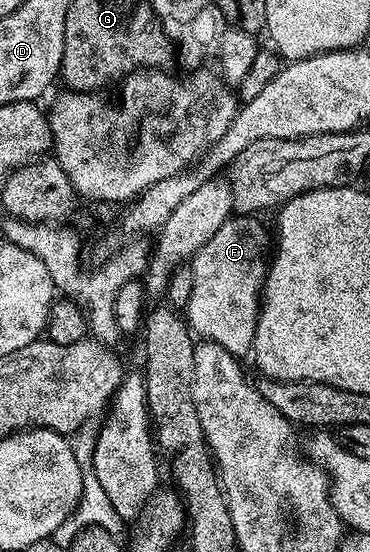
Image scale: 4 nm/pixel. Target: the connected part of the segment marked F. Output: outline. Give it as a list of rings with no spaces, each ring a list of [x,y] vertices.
[[[235,214],[192,256],[189,266],[193,270],[193,289],[185,318],[196,337],[212,340],[237,358],[254,349],[263,282],[269,267],[268,252],[269,232],[263,229],[259,218]]]

